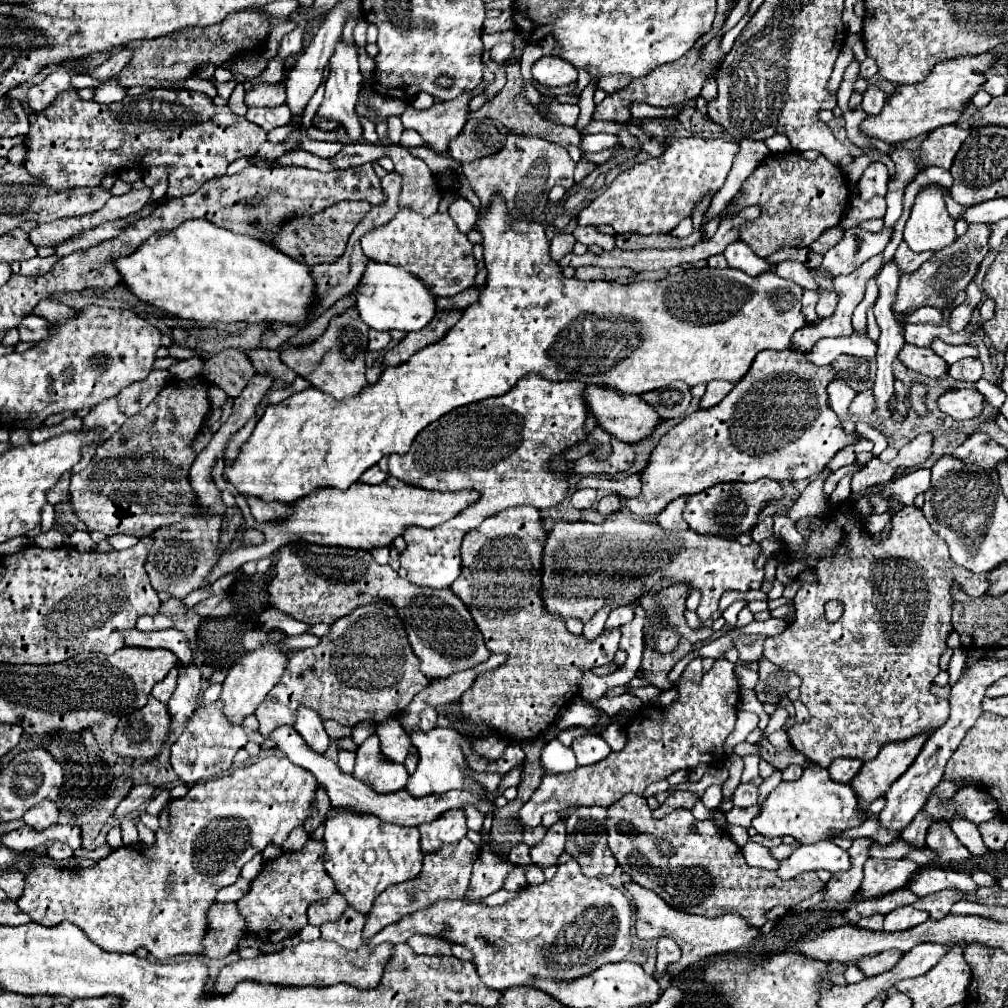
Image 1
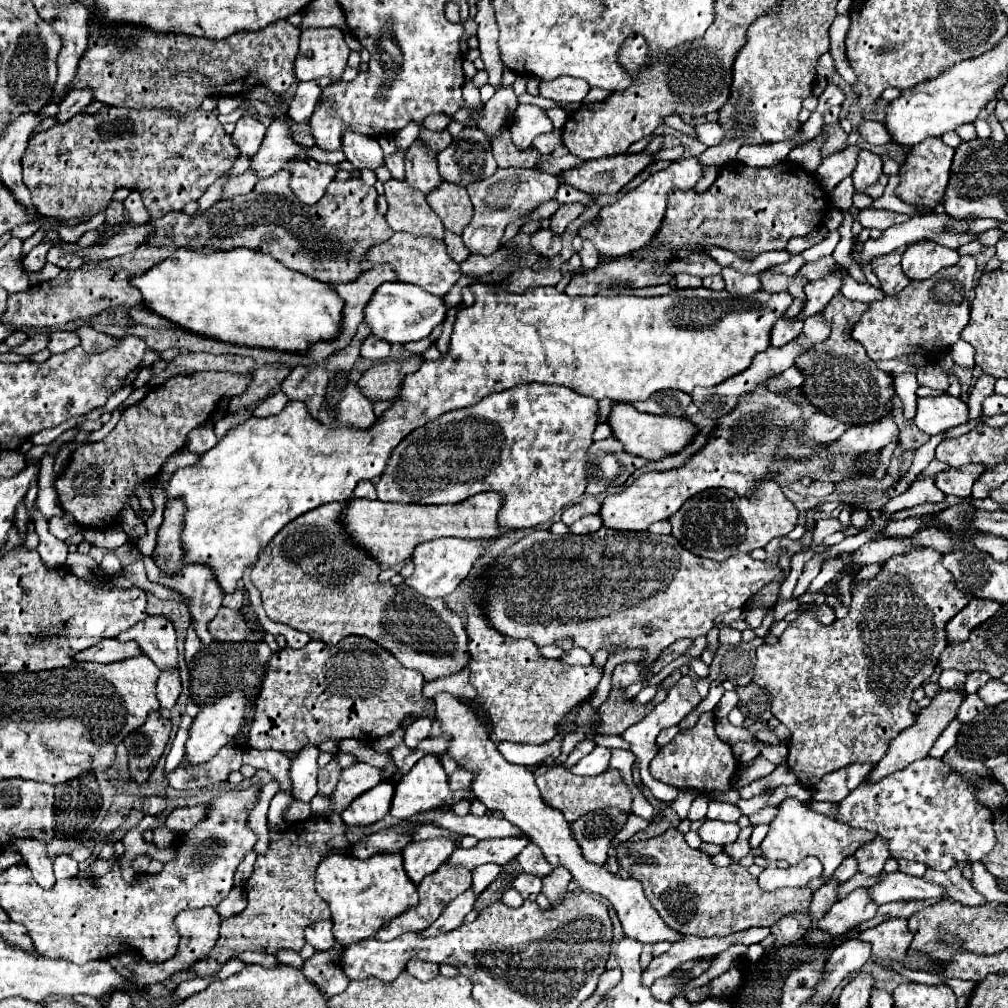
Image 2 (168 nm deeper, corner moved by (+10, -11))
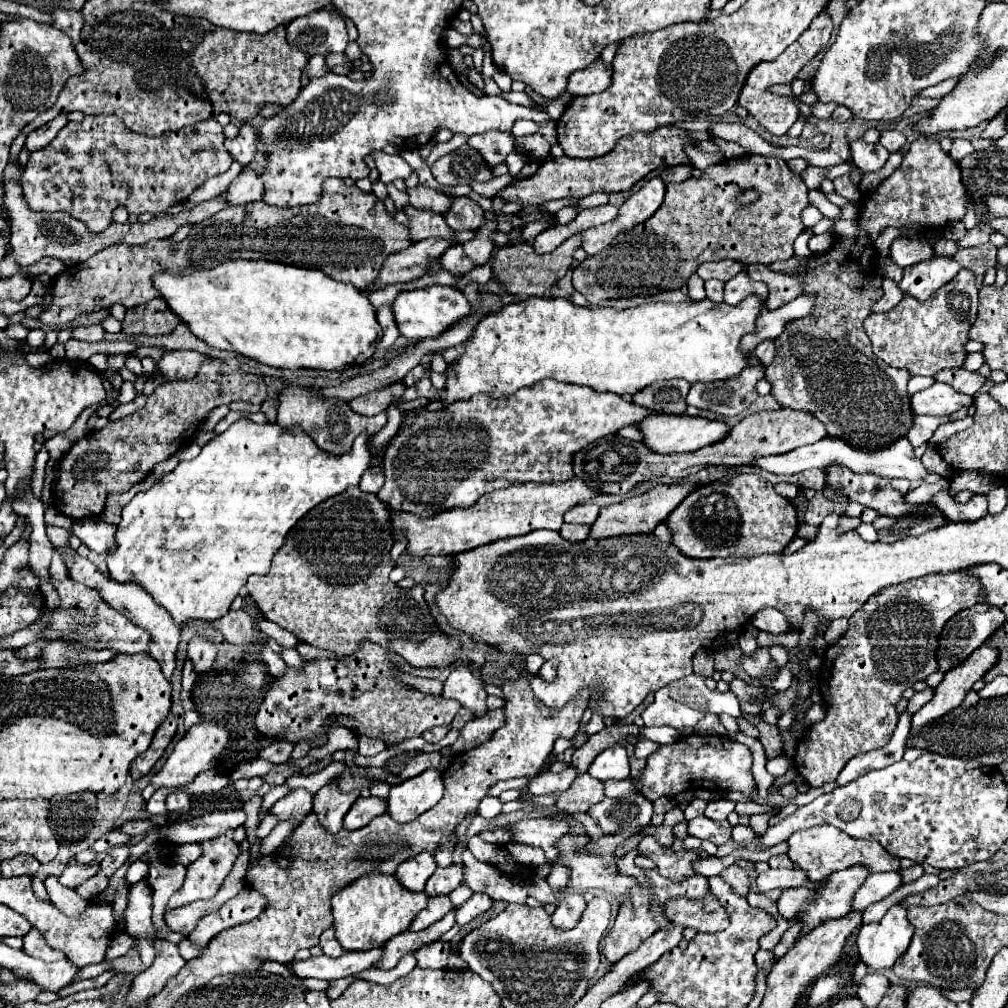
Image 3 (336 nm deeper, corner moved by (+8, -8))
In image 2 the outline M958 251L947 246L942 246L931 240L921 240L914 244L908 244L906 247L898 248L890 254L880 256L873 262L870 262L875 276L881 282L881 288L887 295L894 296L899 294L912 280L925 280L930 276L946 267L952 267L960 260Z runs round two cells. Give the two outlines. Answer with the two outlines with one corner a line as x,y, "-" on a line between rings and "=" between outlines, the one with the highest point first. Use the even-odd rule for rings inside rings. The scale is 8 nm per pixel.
931,240
908,244
902,254
901,267
910,280
925,280
960,260
958,251
=
906,247
898,248
870,262
872,272
881,282
881,288
887,295
899,294
912,281
905,275
901,267
902,254
905,249

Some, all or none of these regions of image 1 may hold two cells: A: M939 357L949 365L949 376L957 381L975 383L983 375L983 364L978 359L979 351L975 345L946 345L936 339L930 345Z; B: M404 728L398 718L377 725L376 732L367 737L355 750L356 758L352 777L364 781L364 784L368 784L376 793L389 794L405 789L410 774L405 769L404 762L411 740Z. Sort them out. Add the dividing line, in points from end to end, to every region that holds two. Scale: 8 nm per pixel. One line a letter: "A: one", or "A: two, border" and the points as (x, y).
A: two, border (977, 359), (967, 356), (953, 362), (949, 366)
B: two, border (376, 731), (379, 739), (379, 753), (387, 761), (403, 764)

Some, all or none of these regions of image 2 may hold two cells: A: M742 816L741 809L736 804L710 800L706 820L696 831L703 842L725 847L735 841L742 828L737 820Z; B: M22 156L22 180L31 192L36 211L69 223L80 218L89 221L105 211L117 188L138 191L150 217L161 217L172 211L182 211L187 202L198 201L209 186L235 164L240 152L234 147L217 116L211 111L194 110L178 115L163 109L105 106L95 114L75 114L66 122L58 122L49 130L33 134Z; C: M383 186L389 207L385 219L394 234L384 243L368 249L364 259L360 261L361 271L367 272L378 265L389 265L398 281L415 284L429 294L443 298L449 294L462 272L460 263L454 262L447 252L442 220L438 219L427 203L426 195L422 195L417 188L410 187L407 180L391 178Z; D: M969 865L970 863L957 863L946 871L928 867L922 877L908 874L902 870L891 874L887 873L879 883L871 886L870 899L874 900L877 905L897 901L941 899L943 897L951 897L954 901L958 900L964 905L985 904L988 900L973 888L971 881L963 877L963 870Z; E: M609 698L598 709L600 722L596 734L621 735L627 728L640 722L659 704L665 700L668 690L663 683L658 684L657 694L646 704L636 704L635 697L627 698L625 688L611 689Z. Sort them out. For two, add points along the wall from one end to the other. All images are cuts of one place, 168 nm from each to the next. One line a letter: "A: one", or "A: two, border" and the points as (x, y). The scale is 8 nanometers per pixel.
A: two, border (707, 819), (722, 820), (736, 822)
B: one
C: two, border (394, 232), (402, 230), (412, 235), (430, 234), (434, 238), (443, 240)
D: two, border (921, 877), (939, 883), (945, 890), (945, 896)
E: one

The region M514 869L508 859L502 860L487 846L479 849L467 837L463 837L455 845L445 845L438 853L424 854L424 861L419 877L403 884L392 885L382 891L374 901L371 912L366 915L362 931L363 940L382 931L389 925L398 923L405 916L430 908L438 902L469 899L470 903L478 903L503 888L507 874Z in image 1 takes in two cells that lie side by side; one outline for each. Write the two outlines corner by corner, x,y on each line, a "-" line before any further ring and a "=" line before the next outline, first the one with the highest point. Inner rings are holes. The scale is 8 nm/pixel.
463,837
455,845
445,845
438,853
424,854
424,861
419,877
403,884
392,885
382,891
374,901
371,912
366,915
365,926
362,931
363,940
382,931
389,925
398,923
405,916
430,908
438,902
450,900
462,900
466,897
467,890
472,877
472,866
475,864
476,857
479,856
480,849
467,837
=
487,846
482,847
472,866
472,877
466,898
478,903
503,888
507,874
514,869
508,859
502,860

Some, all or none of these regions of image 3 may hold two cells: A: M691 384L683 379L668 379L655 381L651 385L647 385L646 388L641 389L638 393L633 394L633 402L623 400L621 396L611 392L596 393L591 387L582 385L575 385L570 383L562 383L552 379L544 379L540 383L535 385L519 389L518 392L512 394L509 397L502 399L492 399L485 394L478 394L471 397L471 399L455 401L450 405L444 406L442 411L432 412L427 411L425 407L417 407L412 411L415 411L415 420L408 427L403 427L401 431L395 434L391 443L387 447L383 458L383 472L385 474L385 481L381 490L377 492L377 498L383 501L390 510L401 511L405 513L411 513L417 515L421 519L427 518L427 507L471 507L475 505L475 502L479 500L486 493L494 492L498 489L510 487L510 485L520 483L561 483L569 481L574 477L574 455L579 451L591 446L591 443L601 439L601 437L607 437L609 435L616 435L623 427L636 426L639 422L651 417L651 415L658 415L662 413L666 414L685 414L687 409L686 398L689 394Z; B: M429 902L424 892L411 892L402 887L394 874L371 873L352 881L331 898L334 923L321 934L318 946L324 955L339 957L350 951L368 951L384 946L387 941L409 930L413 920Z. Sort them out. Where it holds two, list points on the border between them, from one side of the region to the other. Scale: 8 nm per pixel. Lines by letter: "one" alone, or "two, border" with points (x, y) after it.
A: two, border (632, 402), (643, 407), (655, 408), (662, 412)
B: two, border (333, 926), (334, 937), (346, 951)

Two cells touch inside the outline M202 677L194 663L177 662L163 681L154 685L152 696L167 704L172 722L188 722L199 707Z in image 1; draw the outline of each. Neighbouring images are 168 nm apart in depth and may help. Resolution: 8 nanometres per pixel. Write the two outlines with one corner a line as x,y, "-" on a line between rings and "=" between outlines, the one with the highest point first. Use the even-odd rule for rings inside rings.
177,662
178,682
173,696
169,699
167,708
172,722
183,724
188,722
199,707
202,677
194,663
183,664
=
177,666
173,667
163,681
154,685
152,696
155,697
155,699
163,703
168,703
177,688
178,670

